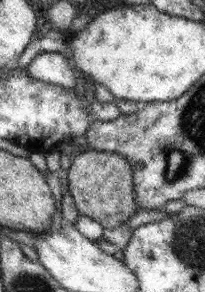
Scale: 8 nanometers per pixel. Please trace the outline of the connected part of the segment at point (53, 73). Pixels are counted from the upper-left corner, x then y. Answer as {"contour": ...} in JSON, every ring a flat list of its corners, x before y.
{"contour":[[59,52,36,55,26,70,34,79,42,80,43,83,54,83,66,89,74,89,77,78,82,75,74,64]]}

